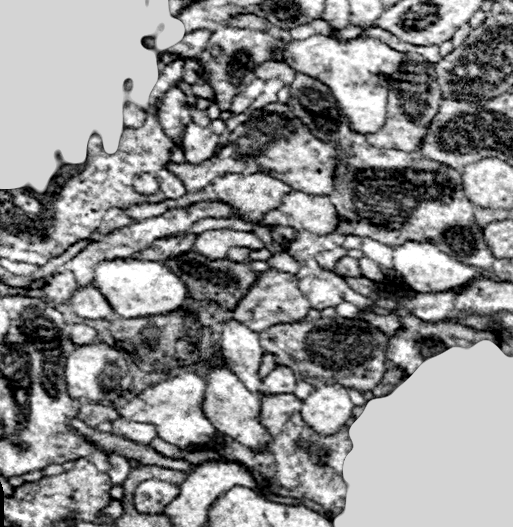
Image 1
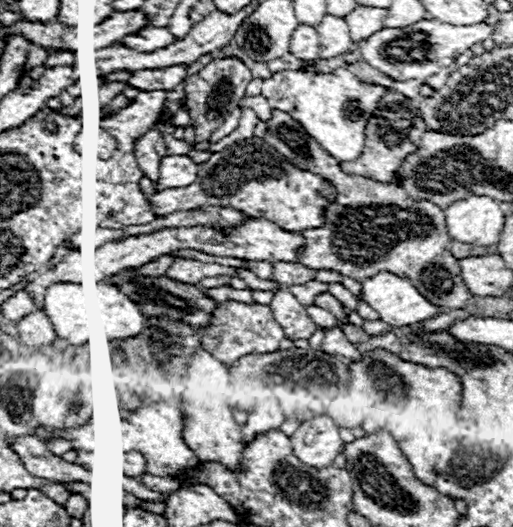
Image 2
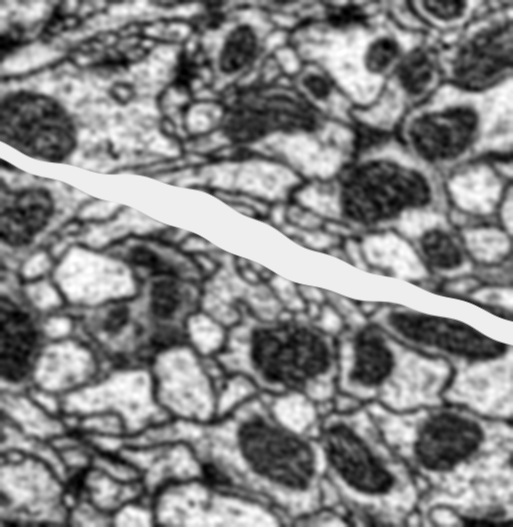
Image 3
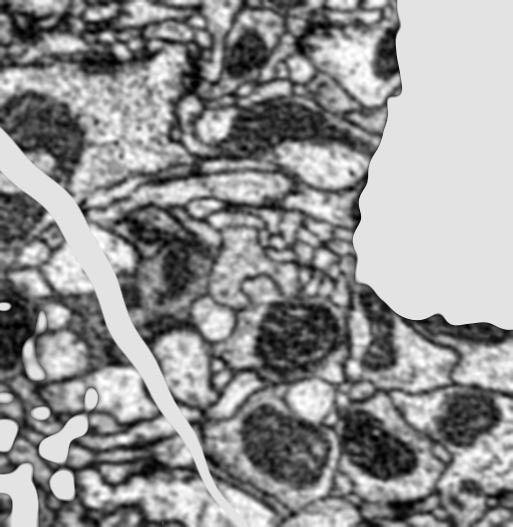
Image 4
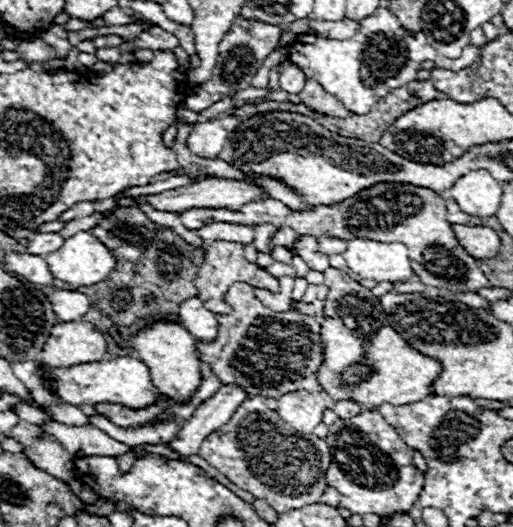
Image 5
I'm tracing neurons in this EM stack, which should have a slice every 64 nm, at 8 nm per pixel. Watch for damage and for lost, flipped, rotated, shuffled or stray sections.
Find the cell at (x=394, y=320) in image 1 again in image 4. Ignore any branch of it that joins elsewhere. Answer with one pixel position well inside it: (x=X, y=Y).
(x=342, y=297)

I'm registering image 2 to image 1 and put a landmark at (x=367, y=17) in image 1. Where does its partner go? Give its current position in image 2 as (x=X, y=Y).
(x=337, y=51)

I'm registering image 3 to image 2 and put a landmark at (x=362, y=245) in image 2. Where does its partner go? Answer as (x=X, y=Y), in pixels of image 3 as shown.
(x=367, y=200)

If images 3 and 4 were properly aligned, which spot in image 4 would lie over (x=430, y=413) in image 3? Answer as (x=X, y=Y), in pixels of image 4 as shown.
(x=447, y=392)

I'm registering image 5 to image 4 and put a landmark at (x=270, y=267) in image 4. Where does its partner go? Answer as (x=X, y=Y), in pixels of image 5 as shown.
(x=254, y=279)

